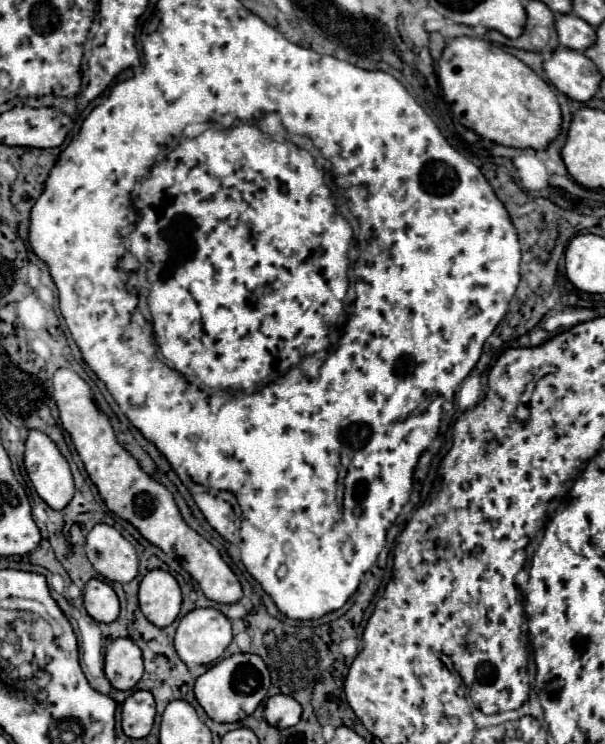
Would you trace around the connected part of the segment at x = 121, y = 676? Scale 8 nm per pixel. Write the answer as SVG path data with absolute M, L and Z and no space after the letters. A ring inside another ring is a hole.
M116 639L104 655L104 675L114 689L128 691L144 673L142 651L132 639Z

